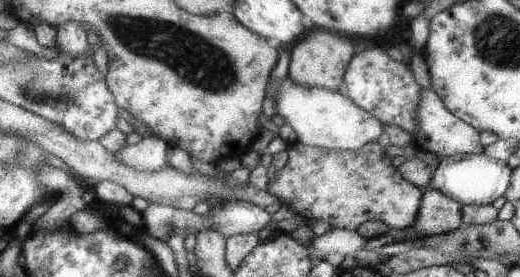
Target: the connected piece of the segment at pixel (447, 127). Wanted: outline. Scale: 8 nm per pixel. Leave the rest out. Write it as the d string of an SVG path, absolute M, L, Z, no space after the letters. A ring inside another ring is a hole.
M423 88L419 116L421 117L421 130L416 134L416 147L446 160L451 160L458 155L480 155L485 152L486 147L482 143L481 132L453 114L433 88Z

